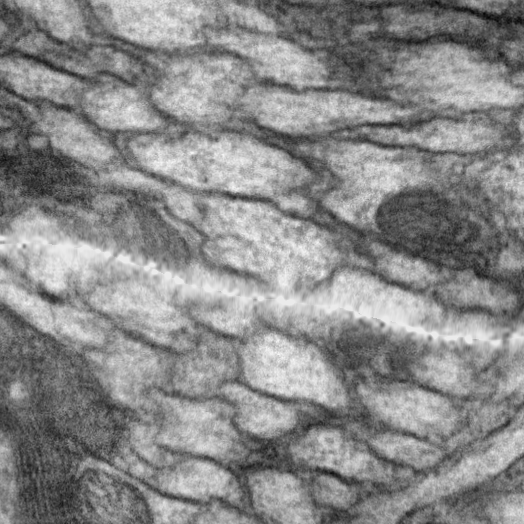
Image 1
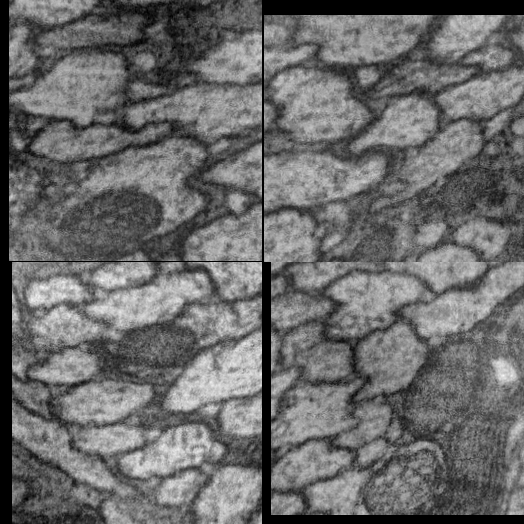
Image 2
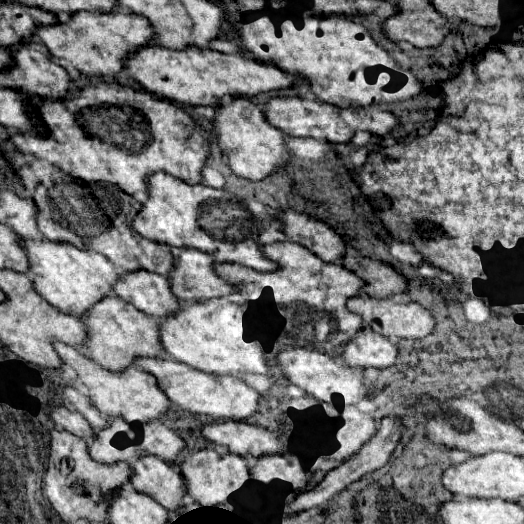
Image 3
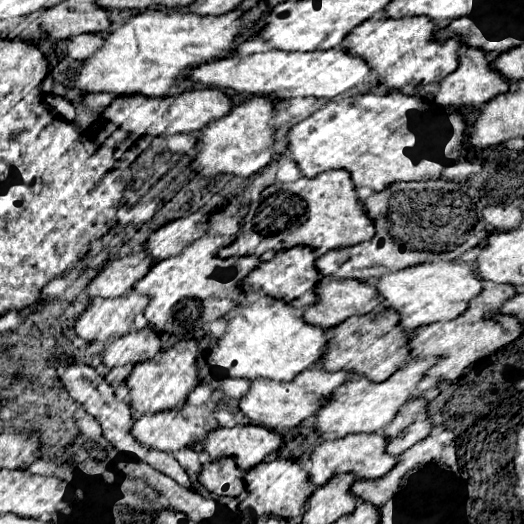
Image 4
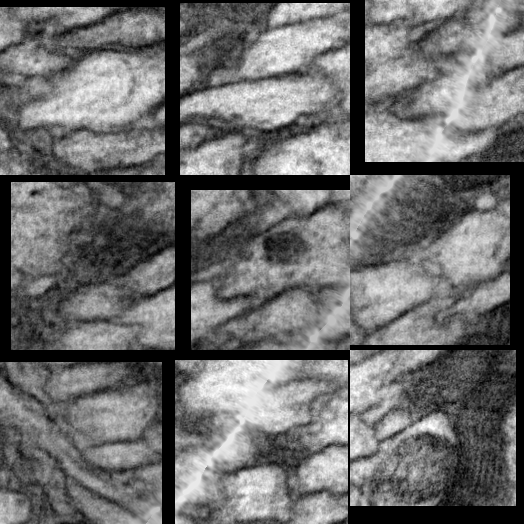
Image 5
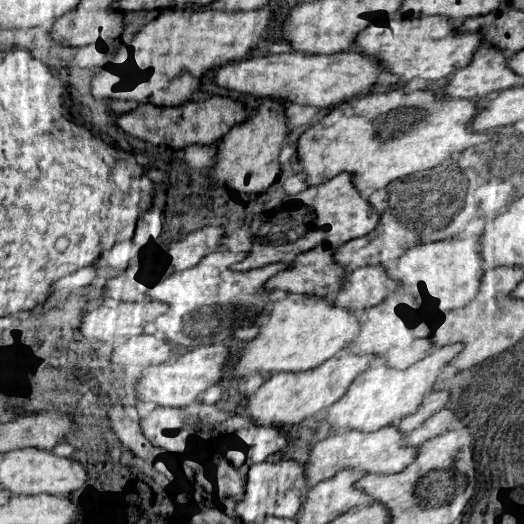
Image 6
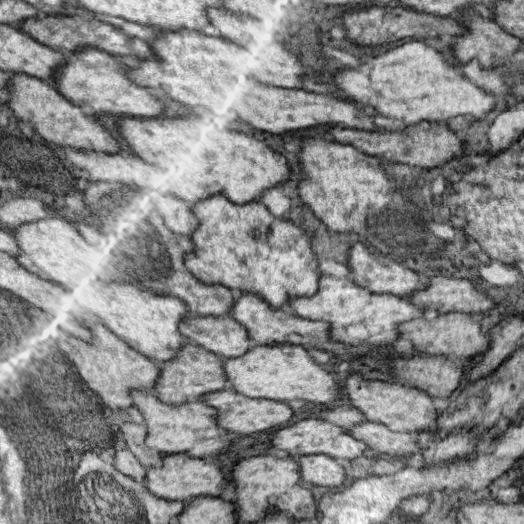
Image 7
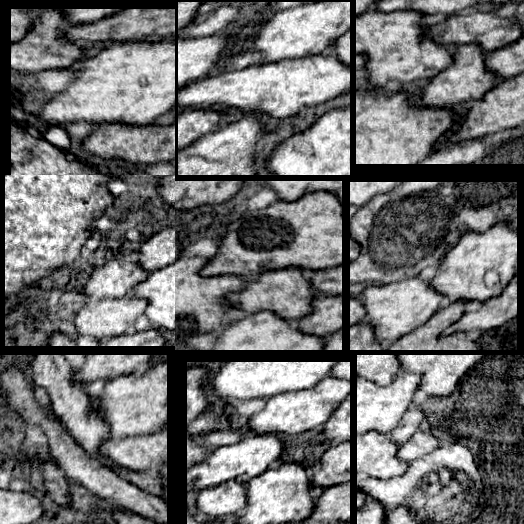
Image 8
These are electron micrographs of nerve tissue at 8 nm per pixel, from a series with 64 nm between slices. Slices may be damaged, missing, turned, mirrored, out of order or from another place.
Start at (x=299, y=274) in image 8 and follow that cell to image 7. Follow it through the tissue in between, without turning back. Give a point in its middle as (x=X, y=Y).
(x=270, y=326)

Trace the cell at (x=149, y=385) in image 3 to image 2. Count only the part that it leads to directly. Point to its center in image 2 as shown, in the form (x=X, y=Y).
(x=309, y=411)

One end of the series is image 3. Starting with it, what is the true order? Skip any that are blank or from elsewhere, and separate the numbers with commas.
3, 6, 4, 8, 5, 7, 1, 2

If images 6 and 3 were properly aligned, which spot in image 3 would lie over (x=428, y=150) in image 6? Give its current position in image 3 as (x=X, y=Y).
(x=91, y=158)

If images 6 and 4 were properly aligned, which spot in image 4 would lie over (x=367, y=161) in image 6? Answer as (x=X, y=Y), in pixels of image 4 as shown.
(x=374, y=160)

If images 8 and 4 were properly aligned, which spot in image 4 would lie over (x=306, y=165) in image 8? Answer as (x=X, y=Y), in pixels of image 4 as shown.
(x=304, y=148)

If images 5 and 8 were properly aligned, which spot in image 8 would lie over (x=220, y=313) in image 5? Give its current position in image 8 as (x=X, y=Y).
(x=198, y=292)

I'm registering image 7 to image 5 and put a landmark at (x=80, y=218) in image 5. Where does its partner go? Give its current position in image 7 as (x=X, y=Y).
(x=443, y=212)

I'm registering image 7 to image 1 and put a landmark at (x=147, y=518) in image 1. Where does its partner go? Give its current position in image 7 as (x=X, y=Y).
(x=147, y=521)

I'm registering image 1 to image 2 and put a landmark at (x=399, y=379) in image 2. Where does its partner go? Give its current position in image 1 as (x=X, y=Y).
(x=131, y=397)

